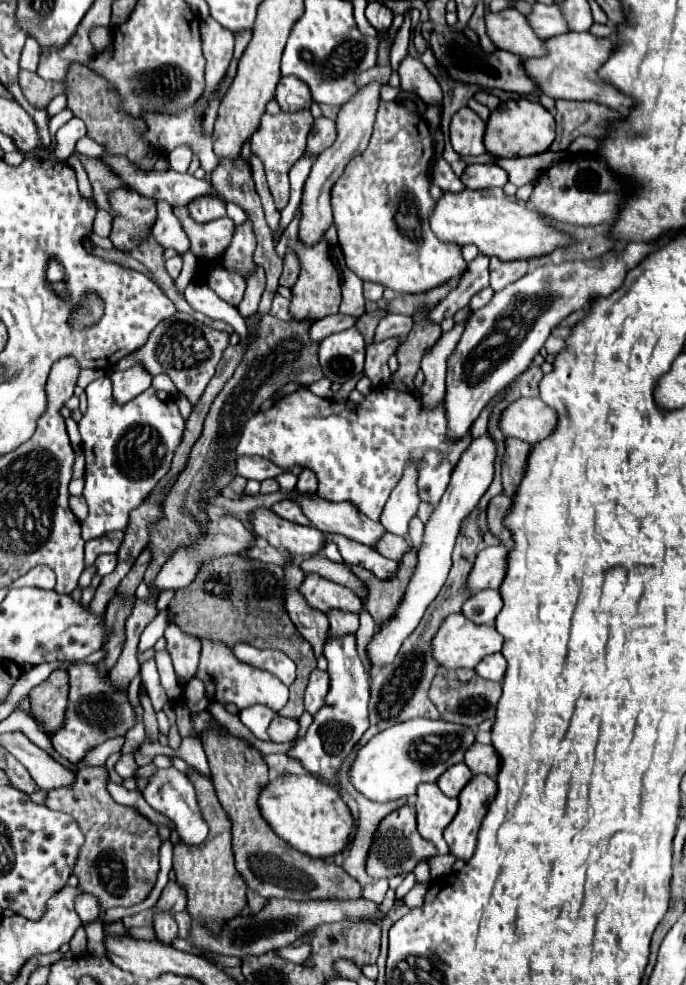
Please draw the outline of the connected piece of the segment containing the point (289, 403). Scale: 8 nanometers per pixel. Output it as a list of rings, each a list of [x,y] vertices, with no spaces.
[[[375,387],[361,403],[353,405],[347,403],[335,403],[333,399],[317,397],[309,391],[303,393],[291,393],[271,409],[257,413],[251,417],[239,437],[237,455],[261,455],[269,461],[273,461],[283,471],[289,471],[295,465],[309,467],[317,473],[319,489],[317,493],[329,501],[351,501],[359,507],[361,513],[365,513],[369,519],[379,521],[381,509],[387,503],[389,493],[399,483],[403,465],[409,459],[415,459],[419,463],[419,497],[427,503],[437,503],[441,495],[447,489],[451,471],[459,459],[459,455],[465,451],[465,447],[471,443],[472,437],[463,437],[457,443],[451,443],[447,439],[445,429],[445,409],[443,403],[437,409],[421,411],[419,403],[411,393],[401,393],[391,387]]]

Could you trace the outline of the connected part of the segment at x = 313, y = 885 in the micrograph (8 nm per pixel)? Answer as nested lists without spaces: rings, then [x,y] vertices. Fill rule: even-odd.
[[[215,717],[211,719],[209,727],[201,733],[201,741],[207,753],[217,797],[233,823],[235,867],[243,875],[251,891],[259,893],[265,899],[289,897],[297,901],[359,897],[359,883],[349,873],[345,873],[343,867],[295,851],[293,847],[289,847],[285,839],[277,837],[271,825],[263,819],[259,809],[259,795],[269,783],[269,777],[267,777],[267,763],[253,745],[249,745],[239,737],[233,737],[227,731],[227,727],[221,725]],[[337,871],[339,871],[339,881],[337,881]]]

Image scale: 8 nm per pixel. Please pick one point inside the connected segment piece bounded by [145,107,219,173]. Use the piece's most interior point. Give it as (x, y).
(165, 132)

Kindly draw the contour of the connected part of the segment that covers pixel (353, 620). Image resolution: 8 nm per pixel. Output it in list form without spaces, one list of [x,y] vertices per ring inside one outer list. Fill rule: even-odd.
[[[331,609],[327,617],[329,617],[329,625],[331,625],[333,635],[355,633],[359,628],[359,617],[355,613],[345,613],[341,609]]]

